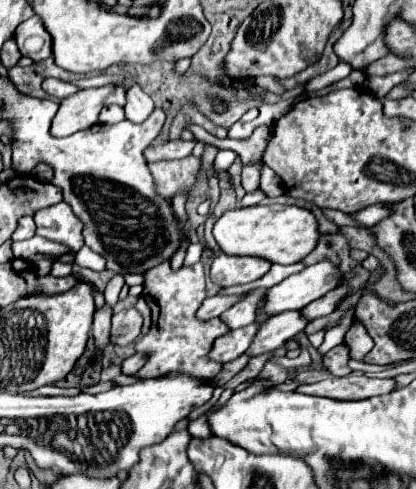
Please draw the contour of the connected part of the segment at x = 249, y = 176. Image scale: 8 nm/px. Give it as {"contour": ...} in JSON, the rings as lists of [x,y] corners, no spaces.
{"contour":[[[259,165],[243,167],[243,189],[247,193],[259,189]]]}

